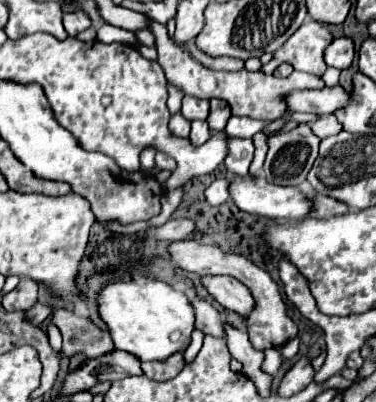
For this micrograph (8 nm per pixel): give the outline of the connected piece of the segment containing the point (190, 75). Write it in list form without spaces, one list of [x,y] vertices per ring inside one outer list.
[[[159,22],[151,24],[151,32],[157,38],[157,62],[161,64],[165,76],[169,82],[179,86],[185,94],[195,98],[221,98],[231,106],[231,114],[235,116],[249,116],[255,120],[274,121],[282,117],[289,109],[287,105],[278,105],[278,97],[287,96],[293,90],[307,90],[307,88],[323,88],[325,82],[319,76],[305,74],[305,72],[293,72],[287,78],[278,78],[263,72],[249,72],[249,70],[235,70],[235,72],[217,72],[211,68],[205,68],[197,60],[189,56],[187,50],[173,44],[173,40],[167,34],[167,28]]]

